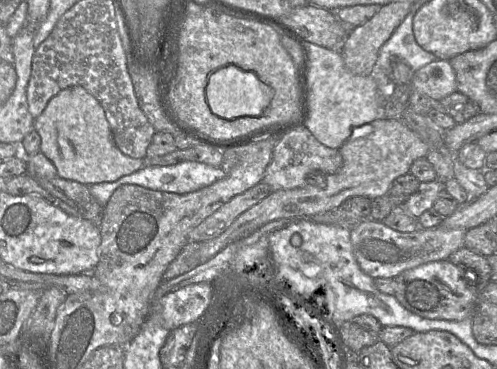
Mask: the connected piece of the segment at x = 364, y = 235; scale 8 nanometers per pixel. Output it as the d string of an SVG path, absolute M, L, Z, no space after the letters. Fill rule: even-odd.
M372 220L364 221L350 231L354 256L362 269L373 279L396 278L402 272L420 265L448 260L449 256L464 247L467 230L436 227L410 233L398 232Z

